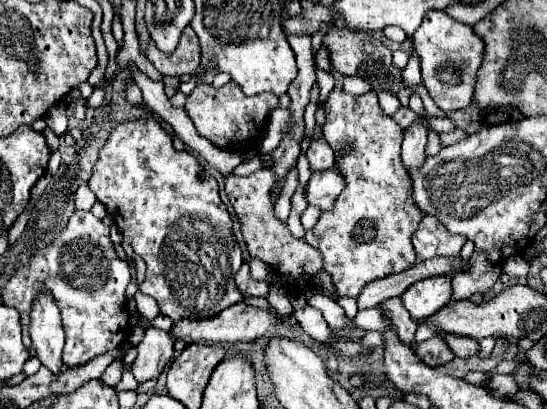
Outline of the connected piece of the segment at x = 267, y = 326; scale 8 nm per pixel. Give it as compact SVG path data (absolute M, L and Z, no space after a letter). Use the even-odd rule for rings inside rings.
M236 303L224 311L220 311L216 317L200 319L200 321L178 321L170 329L174 339L180 339L184 343L198 343L198 341L208 341L208 343L240 343L240 341L254 341L256 337L264 337L274 333L276 319L268 309L256 309L246 303Z

